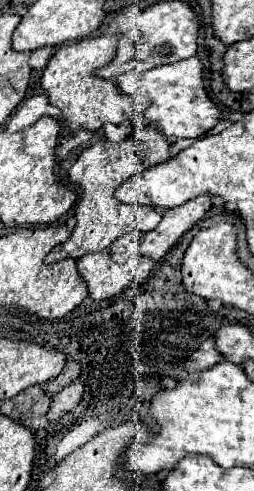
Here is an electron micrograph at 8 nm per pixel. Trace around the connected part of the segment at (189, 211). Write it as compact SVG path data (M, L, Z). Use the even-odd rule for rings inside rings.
M200 195L200 197L196 197L196 199L192 199L192 201L184 203L184 205L166 209L166 211L164 211L164 217L162 217L162 221L158 223L156 229L152 229L152 231L148 231L148 233L140 233L140 235L138 235L138 231L126 233L126 235L122 235L120 239L116 239L108 249L110 249L110 253L118 253L118 255L122 255L122 257L140 253L140 255L152 257L154 261L160 261L160 259L166 255L168 247L172 247L188 229L192 229L192 225L196 225L196 223L206 215L206 211L208 211L210 207L212 207L212 195Z

